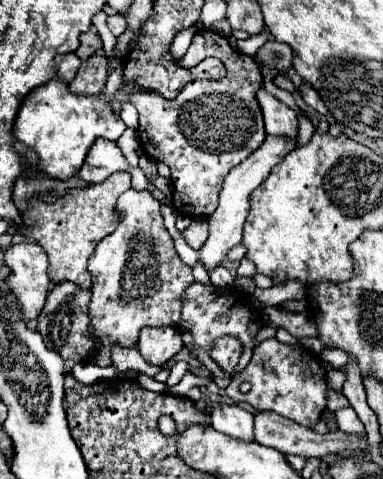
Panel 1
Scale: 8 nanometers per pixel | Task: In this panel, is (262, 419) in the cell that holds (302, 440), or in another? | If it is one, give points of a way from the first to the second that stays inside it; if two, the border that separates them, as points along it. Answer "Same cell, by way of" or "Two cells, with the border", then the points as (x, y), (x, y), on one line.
Same cell, by way of (284, 429)

